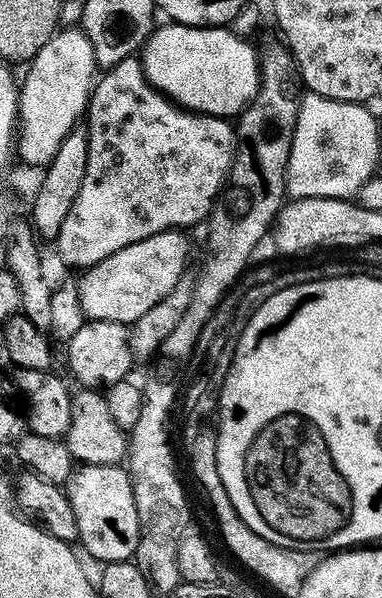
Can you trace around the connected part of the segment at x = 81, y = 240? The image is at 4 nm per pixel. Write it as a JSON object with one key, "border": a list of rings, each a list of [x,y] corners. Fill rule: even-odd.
{"border":[[[136,56],[115,63],[96,78],[87,106],[87,128],[87,172],[55,238],[58,255],[77,271],[84,271],[107,259],[107,255],[115,255],[115,251],[123,251],[123,247],[131,247],[131,243],[139,243],[151,235],[168,229],[185,231],[188,225],[200,221],[202,224],[229,180],[229,168],[237,149],[234,126],[226,118],[182,109],[158,93],[145,77]]]}

